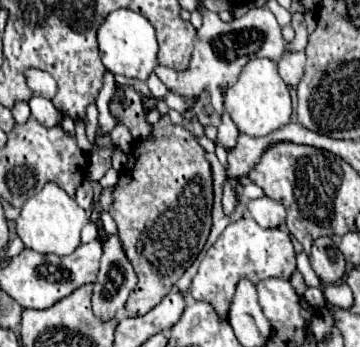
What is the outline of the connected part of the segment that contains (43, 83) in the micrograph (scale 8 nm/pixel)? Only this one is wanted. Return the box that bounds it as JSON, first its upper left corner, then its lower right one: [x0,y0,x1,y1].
[24,68,56,100]

